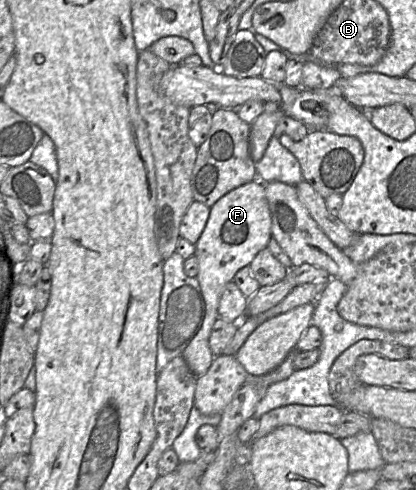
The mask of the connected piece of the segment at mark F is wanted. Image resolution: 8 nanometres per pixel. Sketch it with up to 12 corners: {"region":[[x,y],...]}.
{"region":[[265,183],[229,191],[195,244],[206,304],[181,355],[196,377],[214,359],[209,337],[219,299],[267,247]]}

